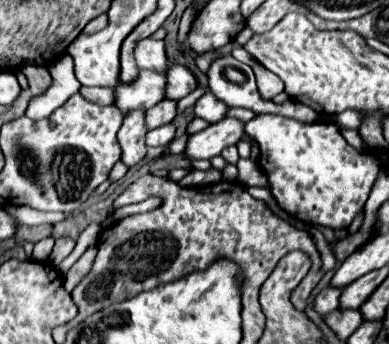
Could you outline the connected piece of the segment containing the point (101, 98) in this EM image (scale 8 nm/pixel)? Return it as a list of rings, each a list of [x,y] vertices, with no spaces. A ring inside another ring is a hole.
[[[82,86],[78,94],[82,94],[90,102],[96,102],[98,106],[108,106],[114,102],[114,90],[112,88],[86,88],[86,86]]]

